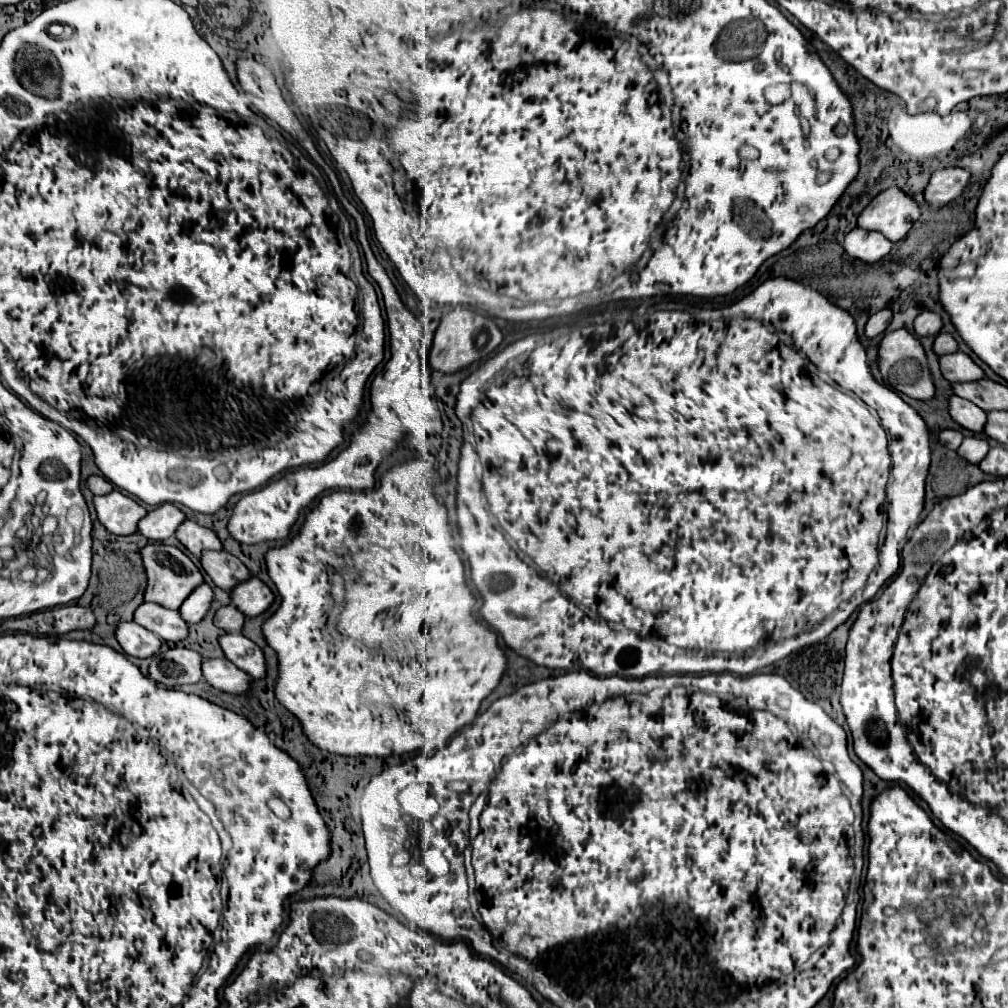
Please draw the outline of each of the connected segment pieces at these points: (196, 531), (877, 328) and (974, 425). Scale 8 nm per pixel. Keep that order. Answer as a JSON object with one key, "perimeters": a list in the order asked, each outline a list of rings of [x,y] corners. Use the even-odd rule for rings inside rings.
{"perimeters":[[[[191,520],[181,522],[175,536],[197,558],[201,556],[203,550],[219,550],[221,548],[221,542],[219,542],[219,538],[213,530],[209,530],[205,526],[199,526],[197,522],[191,522]]],[[[889,308],[879,310],[877,314],[873,314],[873,316],[867,320],[867,324],[865,324],[865,336],[867,336],[867,338],[875,338],[875,336],[883,334],[883,332],[887,330],[889,322],[891,322],[891,316],[893,316],[893,312],[891,312]]],[[[951,396],[949,398],[949,414],[961,428],[967,428],[975,434],[983,432],[987,414],[983,410],[977,410],[977,406],[973,406],[973,404],[957,398],[957,396]]]]}

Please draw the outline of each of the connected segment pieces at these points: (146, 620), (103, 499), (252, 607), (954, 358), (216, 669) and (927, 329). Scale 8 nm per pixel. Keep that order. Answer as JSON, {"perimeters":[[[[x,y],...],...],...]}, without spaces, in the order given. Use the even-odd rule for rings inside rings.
{"perimeters":[[[[143,602],[137,610],[135,610],[135,618],[137,624],[145,626],[147,630],[151,630],[153,634],[157,634],[161,640],[171,640],[171,642],[179,642],[183,638],[187,638],[189,630],[187,630],[187,622],[179,616],[177,610],[169,610],[161,604],[147,604]]],[[[117,490],[103,496],[93,496],[93,504],[99,522],[111,534],[121,534],[121,536],[135,534],[137,522],[147,514],[147,510],[139,502]]],[[[255,576],[245,582],[239,582],[231,592],[231,602],[245,614],[245,616],[259,616],[265,612],[273,602],[273,592]]],[[[955,352],[939,358],[939,368],[949,382],[975,382],[983,378],[983,370],[963,352]]],[[[203,658],[201,672],[207,684],[231,694],[235,694],[235,690],[245,690],[245,682],[249,682],[247,674],[237,670],[227,658]]],[[[923,312],[915,318],[913,322],[913,330],[917,336],[929,336],[929,338],[935,338],[941,330],[943,322],[941,322],[941,316],[935,314],[935,312]]]]}

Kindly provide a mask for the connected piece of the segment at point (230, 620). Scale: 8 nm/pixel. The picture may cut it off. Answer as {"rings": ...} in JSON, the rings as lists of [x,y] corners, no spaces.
{"rings":[[[233,604],[219,608],[213,618],[213,624],[225,632],[241,632],[243,622],[245,622],[245,616]]]}

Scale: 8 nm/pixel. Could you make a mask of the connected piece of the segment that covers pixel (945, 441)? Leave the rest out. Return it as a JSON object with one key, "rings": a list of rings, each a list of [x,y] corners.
{"rings":[[[941,430],[939,432],[939,442],[951,450],[957,450],[959,444],[963,440],[963,434],[957,432],[957,430]]]}

